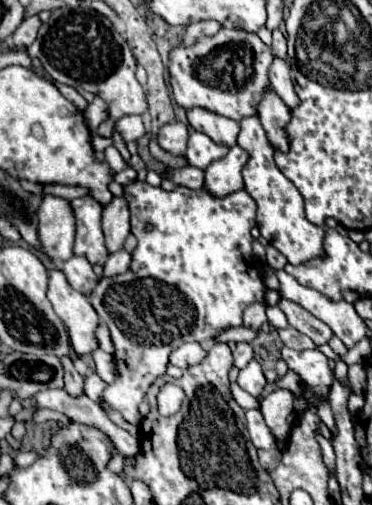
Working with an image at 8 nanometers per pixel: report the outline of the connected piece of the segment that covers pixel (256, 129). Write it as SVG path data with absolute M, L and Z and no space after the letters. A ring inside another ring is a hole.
M251 116L249 120L241 120L241 132L237 144L249 154L249 160L243 168L243 180L247 194L257 204L257 226L261 230L261 236L275 246L291 264L301 264L307 260L317 258L315 252L325 252L323 240L325 240L325 228L315 226L305 218L303 210L303 196L297 192L291 180L287 180L281 170L277 168L273 160L273 148L265 136L265 130L261 128L261 122L257 116Z

